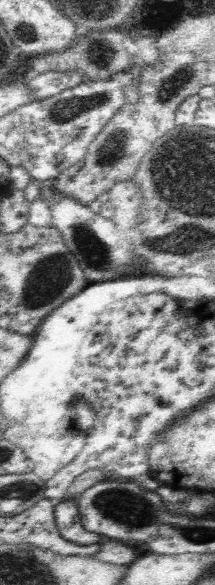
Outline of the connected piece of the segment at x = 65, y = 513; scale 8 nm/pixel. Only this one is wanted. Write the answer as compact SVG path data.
M59 498L55 501L55 523L59 533L70 542L91 545L99 542L100 536L90 532L81 523L81 513L76 498Z

